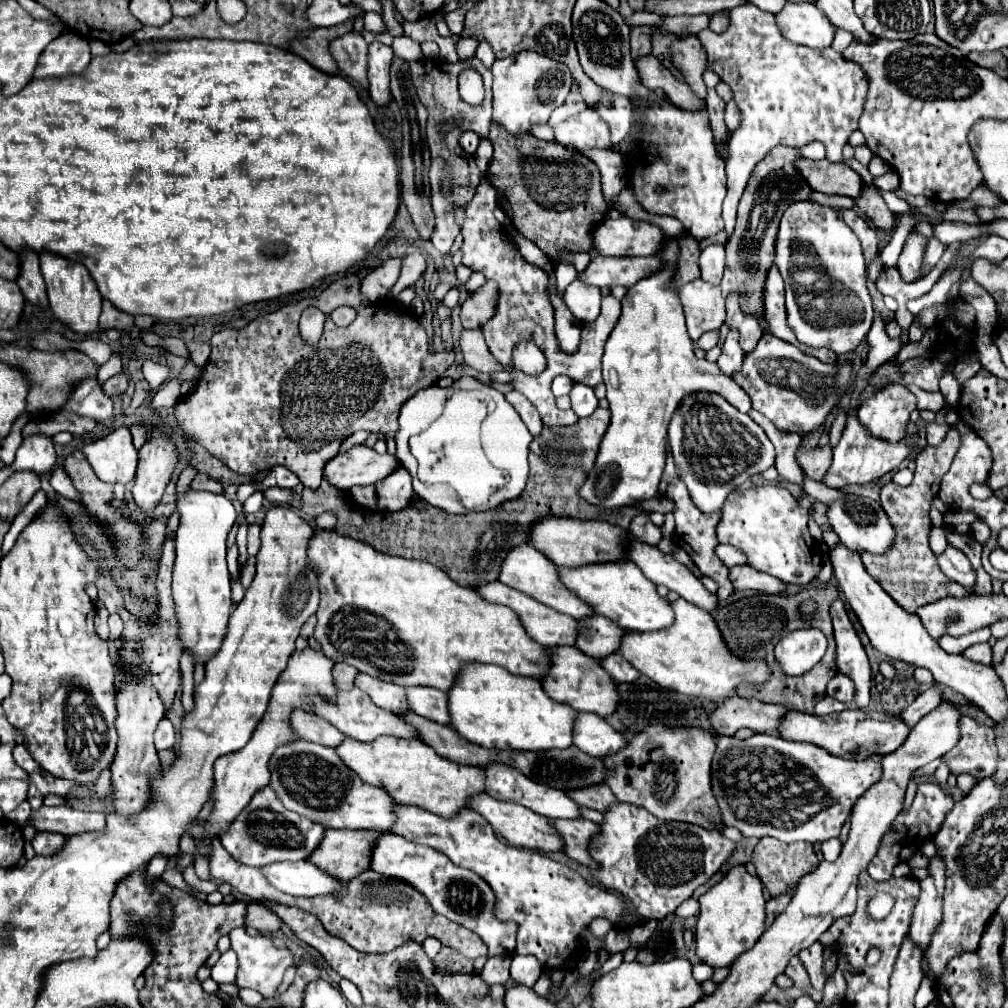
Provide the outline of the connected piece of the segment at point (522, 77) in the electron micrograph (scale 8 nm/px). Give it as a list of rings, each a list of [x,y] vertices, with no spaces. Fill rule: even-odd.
[[[522,51],[520,55],[512,55],[508,59],[494,61],[494,119],[502,123],[512,135],[526,133],[536,123],[546,123],[550,113],[564,103],[572,87],[572,75],[564,63],[556,63],[556,59],[548,59],[546,55],[534,51]]]

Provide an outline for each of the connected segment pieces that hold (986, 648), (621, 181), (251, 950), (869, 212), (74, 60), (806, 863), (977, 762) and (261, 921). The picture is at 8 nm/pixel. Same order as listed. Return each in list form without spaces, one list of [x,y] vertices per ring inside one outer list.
[[[988,643],[972,645],[964,651],[964,657],[976,663],[982,663],[982,665],[992,665],[992,647]]]
[[[566,147],[568,151],[574,151],[574,153],[580,153],[584,157],[588,157],[592,163],[598,165],[600,169],[600,175],[602,175],[602,185],[604,185],[604,199],[606,203],[612,207],[612,197],[618,195],[624,185],[626,185],[626,179],[624,179],[624,161],[620,157],[618,151],[612,151],[612,149],[586,149],[586,151],[580,151],[576,147]]]
[[[240,927],[236,931],[230,931],[230,941],[232,941],[232,949],[238,955],[238,987],[254,989],[254,991],[262,993],[264,997],[274,995],[276,989],[278,989],[278,985],[282,983],[284,971],[290,965],[294,965],[292,953],[288,949],[274,947],[274,943],[268,937],[264,937],[264,935],[250,937],[244,927]]]
[[[862,183],[862,193],[854,199],[854,203],[856,203],[858,211],[860,211],[862,215],[866,215],[868,221],[870,221],[876,229],[884,231],[886,241],[890,241],[890,233],[892,233],[892,229],[894,229],[894,219],[896,219],[896,215],[886,207],[886,203],[884,203],[880,191],[878,191],[874,185]]]
[[[68,31],[54,39],[38,59],[34,77],[68,77],[84,71],[90,63],[88,39]]]
[[[764,837],[752,853],[752,863],[774,897],[784,891],[796,891],[800,877],[816,865],[816,853],[810,843],[788,845],[772,837]]]
[[[962,717],[960,721],[962,739],[960,743],[944,755],[954,775],[970,773],[978,781],[992,775],[996,769],[996,745],[992,743],[992,729],[980,725],[972,717]]]
[[[250,903],[246,913],[246,927],[254,927],[264,933],[276,933],[282,929],[282,919],[276,913],[264,909],[260,903]]]

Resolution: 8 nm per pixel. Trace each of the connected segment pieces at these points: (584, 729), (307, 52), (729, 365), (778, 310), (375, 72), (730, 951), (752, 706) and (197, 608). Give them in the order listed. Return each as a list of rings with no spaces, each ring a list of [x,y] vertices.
[[[580,713],[574,727],[574,745],[592,757],[608,757],[626,747],[626,739],[594,713]]]
[[[342,23],[342,25],[330,27],[330,29],[312,29],[308,35],[296,37],[296,41],[292,43],[292,53],[306,59],[312,67],[316,67],[322,73],[338,75],[338,65],[336,65],[334,57],[330,55],[328,45],[336,37],[340,37],[348,31],[352,31],[352,23]]]
[[[730,329],[728,337],[722,345],[722,355],[718,359],[718,367],[726,375],[732,375],[732,371],[736,371],[736,367],[740,367],[742,359],[744,359],[744,351],[740,349],[740,343],[738,343],[738,329]]]
[[[772,267],[772,271],[768,273],[766,287],[764,287],[764,299],[766,299],[766,319],[768,319],[768,327],[770,327],[772,335],[776,335],[796,347],[802,347],[802,343],[794,337],[794,333],[788,331],[786,305],[784,305],[784,283],[782,283],[782,277],[776,271],[776,267]]]
[[[380,41],[370,43],[368,53],[368,79],[370,79],[370,97],[378,107],[388,107],[392,101],[390,93],[390,61],[394,53],[392,47],[382,45]]]
[[[744,865],[730,869],[722,881],[710,887],[700,899],[700,915],[696,925],[696,955],[710,967],[728,967],[738,955],[750,949],[764,933],[766,899],[762,895],[762,883],[752,877]]]
[[[732,695],[714,711],[712,725],[722,735],[734,735],[740,727],[748,727],[754,733],[776,735],[780,721],[788,711],[786,705],[770,705]]]
[[[188,491],[178,497],[180,527],[176,533],[176,563],[172,597],[176,607],[178,641],[182,651],[188,651],[194,663],[208,663],[222,647],[226,637],[230,601],[230,573],[226,569],[226,537],[236,523],[236,509],[224,497],[210,491]]]

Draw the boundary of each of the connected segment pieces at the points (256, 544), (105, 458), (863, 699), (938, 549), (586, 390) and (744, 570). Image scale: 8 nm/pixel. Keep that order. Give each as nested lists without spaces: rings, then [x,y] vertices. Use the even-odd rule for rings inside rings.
[[[250,523],[248,525],[248,555],[256,555],[260,549],[260,525]]]
[[[118,427],[106,437],[78,447],[88,463],[92,465],[96,477],[106,483],[130,483],[138,465],[138,451],[132,445],[132,435],[128,427]]]
[[[836,599],[832,601],[830,605],[830,617],[832,617],[832,623],[834,623],[834,639],[836,639],[836,663],[838,663],[838,669],[840,673],[848,675],[852,681],[854,681],[854,699],[850,703],[840,703],[840,701],[832,701],[830,697],[822,699],[822,711],[824,713],[818,713],[818,703],[814,707],[814,715],[830,715],[830,713],[840,713],[840,711],[846,711],[846,709],[866,709],[868,707],[868,701],[870,701],[870,663],[868,663],[868,657],[866,657],[866,651],[862,647],[862,641],[848,617],[848,611],[844,607],[844,601],[842,599]]]
[[[932,527],[932,531],[930,531],[930,547],[932,547],[932,551],[936,553],[936,555],[940,555],[940,553],[944,553],[946,551],[946,539],[944,539],[944,529],[942,527]]]
[[[574,383],[572,391],[570,391],[570,401],[572,401],[572,411],[582,419],[582,417],[590,417],[594,413],[594,409],[598,407],[598,399],[592,391],[592,387],[584,385],[584,383]]]
[[[738,565],[730,569],[730,579],[736,589],[752,589],[760,593],[786,593],[786,585],[780,579],[772,579],[772,575],[764,575],[750,565]]]

